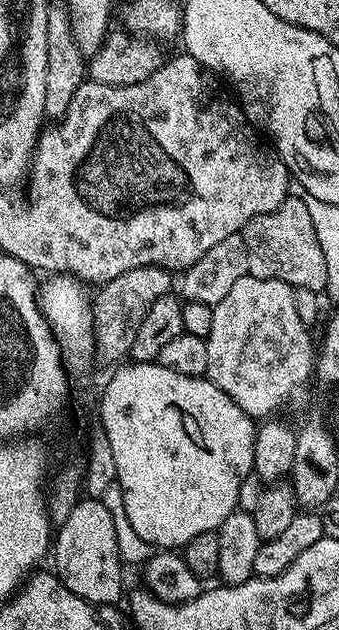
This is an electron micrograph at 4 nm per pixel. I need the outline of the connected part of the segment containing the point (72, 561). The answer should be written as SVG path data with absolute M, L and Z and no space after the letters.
M79 499L76 507L72 507L72 515L68 515L68 519L57 526L56 536L52 541L52 561L53 557L56 576L62 580L64 587L68 587L68 591L72 591L72 595L93 606L117 606L121 597L123 600L124 564L118 554L116 526L112 514L102 500Z

